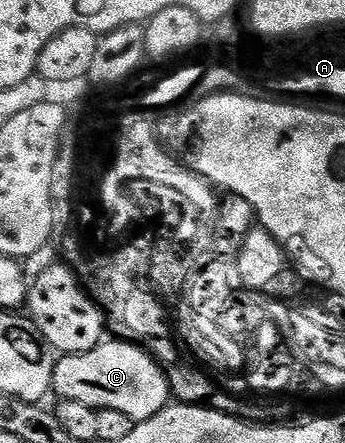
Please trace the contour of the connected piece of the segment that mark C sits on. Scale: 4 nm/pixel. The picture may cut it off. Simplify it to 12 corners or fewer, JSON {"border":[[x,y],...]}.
{"border":[[106,339],[54,366],[63,401],[135,423],[171,404],[145,349]]}

